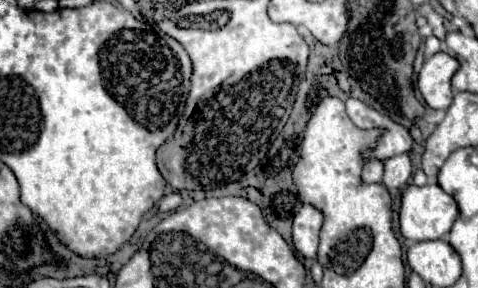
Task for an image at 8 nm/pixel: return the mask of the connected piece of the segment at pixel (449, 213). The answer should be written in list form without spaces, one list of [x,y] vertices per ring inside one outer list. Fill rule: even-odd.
[[[429,183],[425,187],[411,185],[403,191],[401,211],[399,211],[401,235],[411,243],[413,241],[429,241],[429,239],[445,237],[451,231],[457,217],[459,217],[457,201],[451,195],[447,195],[437,183]]]

